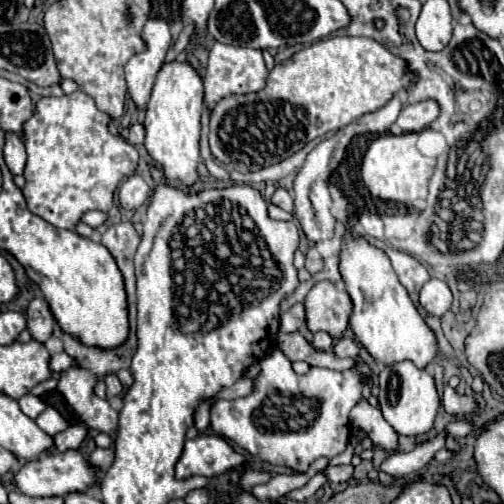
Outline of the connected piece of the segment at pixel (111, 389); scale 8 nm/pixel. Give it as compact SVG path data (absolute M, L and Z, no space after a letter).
M107 375L107 377L105 377L105 385L107 385L107 397L109 397L109 399L123 393L123 387L121 387L117 375Z

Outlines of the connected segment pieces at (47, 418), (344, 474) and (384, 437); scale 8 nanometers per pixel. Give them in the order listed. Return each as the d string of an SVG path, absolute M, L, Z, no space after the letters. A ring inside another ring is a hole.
M47 407L39 417L37 417L37 425L47 433L47 435L57 435L59 431L65 431L67 429L67 421L59 415L57 409L53 407Z
M327 465L323 471L321 471L331 483L343 483L343 481L349 481L351 475L353 475L353 465Z
M361 399L349 413L351 423L361 427L367 437L375 443L375 447L395 451L397 449L397 433L395 429L383 419L381 411L373 405L369 405L367 399Z

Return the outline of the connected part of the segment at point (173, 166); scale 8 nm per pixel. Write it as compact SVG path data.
M171 61L165 63L155 79L151 99L145 115L145 147L153 163L161 165L169 181L193 185L197 181L199 135L201 135L201 109L203 109L203 79L191 63Z

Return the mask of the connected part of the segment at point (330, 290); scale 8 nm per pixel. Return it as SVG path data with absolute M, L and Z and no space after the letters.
M319 281L305 297L305 321L311 333L325 331L331 337L341 337L349 325L349 311L349 295L335 289L331 281Z

